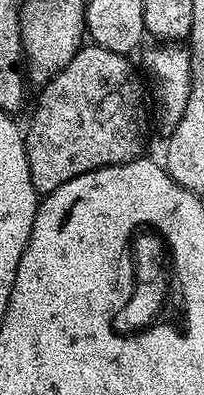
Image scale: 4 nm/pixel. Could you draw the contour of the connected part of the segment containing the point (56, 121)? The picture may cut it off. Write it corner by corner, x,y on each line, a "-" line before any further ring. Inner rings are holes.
83,45
64,65
56,77
52,77
41,88
38,104
34,107
34,116
30,119
30,128
24,131
28,173
32,173
32,185
39,196
49,195
60,189
64,181
92,173
101,167
111,167
121,163
131,163
139,158
146,147
146,123
148,127
148,103
142,100
144,83
138,80
131,60
120,53
112,53
103,47

